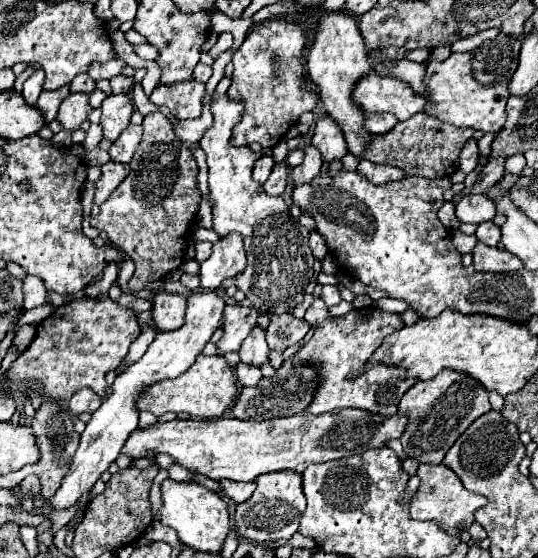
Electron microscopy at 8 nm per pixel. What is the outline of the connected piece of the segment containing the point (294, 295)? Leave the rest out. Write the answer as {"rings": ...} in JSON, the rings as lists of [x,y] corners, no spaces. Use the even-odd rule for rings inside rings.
{"rings":[[[226,95],[222,97],[212,97],[212,115],[214,115],[214,125],[204,133],[200,139],[200,147],[204,149],[208,157],[208,185],[210,185],[210,201],[212,201],[212,213],[214,213],[214,231],[220,237],[226,237],[228,233],[240,233],[244,239],[244,249],[248,255],[248,267],[234,277],[234,285],[242,289],[252,303],[252,307],[258,313],[272,313],[272,315],[282,315],[282,313],[292,313],[296,305],[302,303],[304,299],[304,287],[310,283],[314,271],[314,255],[308,245],[308,229],[302,227],[298,221],[292,219],[290,207],[282,197],[270,197],[258,183],[252,181],[252,167],[258,161],[260,153],[254,153],[250,147],[234,147],[230,145],[232,129],[240,121],[242,115],[242,103],[230,101]]]}

